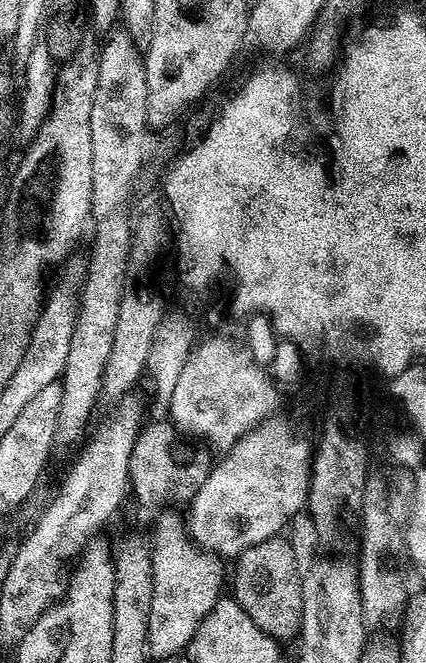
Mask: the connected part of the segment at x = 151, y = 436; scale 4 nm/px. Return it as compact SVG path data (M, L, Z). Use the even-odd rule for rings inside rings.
M171 419L156 420L153 424L145 423L136 439L134 450L130 454L128 482L130 496L144 512L159 514L169 506L187 505L202 490L202 482L206 482L207 471L196 464L191 464L184 455L188 452L189 441L172 423Z

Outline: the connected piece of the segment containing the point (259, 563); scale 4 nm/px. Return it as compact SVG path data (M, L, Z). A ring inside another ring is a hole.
M283 535L271 536L269 540L250 546L242 555L235 557L236 577L231 577L230 592L250 614L258 630L270 634L275 640L295 641L302 626L302 568L296 565L296 552Z

